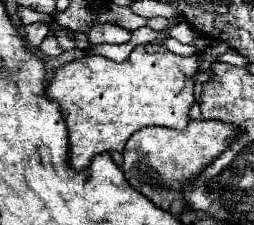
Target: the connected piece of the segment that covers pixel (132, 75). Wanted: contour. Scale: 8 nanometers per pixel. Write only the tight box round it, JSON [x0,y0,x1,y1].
[46,46,200,172]

